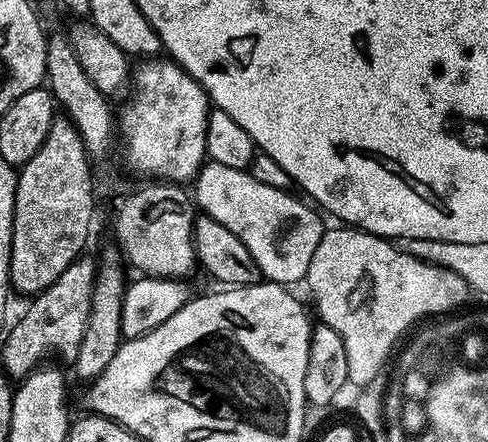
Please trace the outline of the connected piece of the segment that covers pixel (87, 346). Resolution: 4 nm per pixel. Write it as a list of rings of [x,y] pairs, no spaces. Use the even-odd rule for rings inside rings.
[[[112,248],[102,254],[102,262],[97,263],[94,276],[94,295],[92,296],[92,308],[88,316],[88,328],[84,332],[84,340],[80,340],[80,352],[76,352],[76,360],[72,364],[72,370],[78,378],[83,378],[83,383],[94,381],[104,368],[108,368],[112,356],[116,356],[118,347],[122,345],[122,305],[128,285],[127,279],[122,279],[123,259],[119,251]]]

